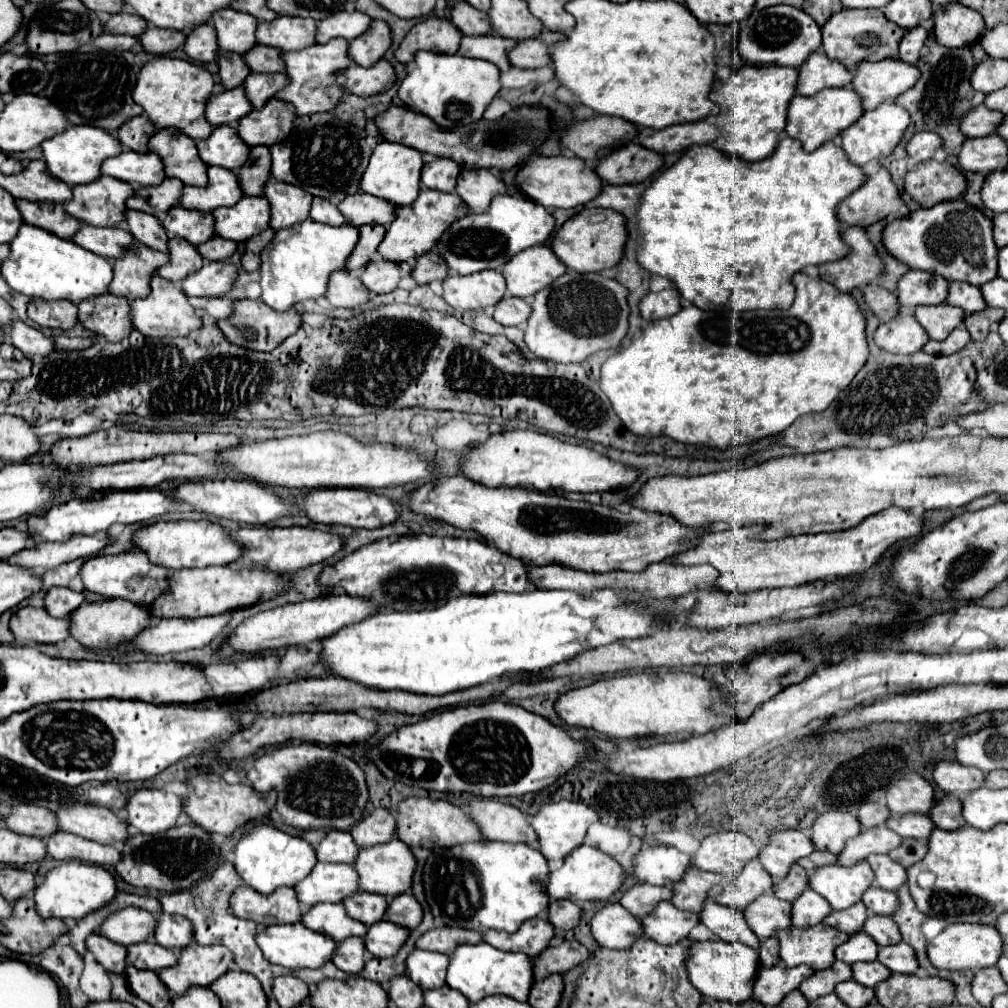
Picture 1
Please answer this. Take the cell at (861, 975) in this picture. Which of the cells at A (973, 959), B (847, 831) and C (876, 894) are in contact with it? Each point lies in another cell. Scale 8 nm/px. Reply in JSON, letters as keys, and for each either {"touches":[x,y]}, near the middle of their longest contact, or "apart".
{"A":"apart","B":"apart","C":"apart"}

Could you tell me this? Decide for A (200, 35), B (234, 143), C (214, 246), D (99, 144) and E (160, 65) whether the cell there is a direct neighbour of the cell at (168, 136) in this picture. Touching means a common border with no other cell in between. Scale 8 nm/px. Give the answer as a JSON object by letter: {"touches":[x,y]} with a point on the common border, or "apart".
{"A":"apart","B":{"touches":[199,154]},"C":"apart","D":"apart","E":{"touches":[178,130]}}

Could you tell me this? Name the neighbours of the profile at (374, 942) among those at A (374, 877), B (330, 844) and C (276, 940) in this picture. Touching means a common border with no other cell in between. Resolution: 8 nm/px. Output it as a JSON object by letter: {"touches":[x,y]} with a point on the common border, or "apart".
{"A":"apart","B":"apart","C":"apart"}

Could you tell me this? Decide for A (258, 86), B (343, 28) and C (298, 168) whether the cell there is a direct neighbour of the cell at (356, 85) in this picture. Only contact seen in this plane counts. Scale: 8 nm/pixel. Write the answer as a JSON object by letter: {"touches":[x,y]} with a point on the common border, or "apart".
{"A":"apart","B":"apart","C":"apart"}

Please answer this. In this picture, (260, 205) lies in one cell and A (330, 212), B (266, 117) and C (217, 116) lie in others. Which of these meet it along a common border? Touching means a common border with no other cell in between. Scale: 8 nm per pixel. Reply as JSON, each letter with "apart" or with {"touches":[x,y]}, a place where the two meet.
{"A":"apart","B":"apart","C":"apart"}

